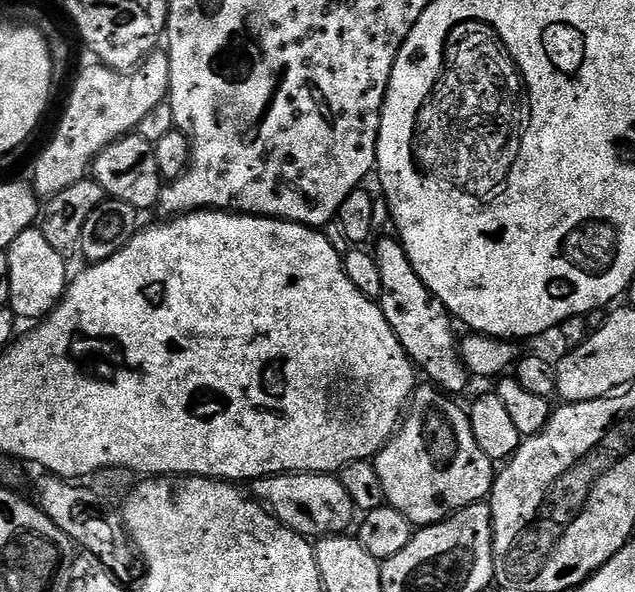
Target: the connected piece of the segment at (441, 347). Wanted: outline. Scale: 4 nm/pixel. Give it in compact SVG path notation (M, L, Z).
M394 236L383 237L373 245L375 262L381 270L381 295L377 304L385 319L397 335L397 339L412 361L420 370L427 372L426 380L440 388L448 395L460 395L467 389L469 370L461 360L461 341L455 338L456 326L445 303L434 300L421 275L413 271L413 263L409 263L409 255L403 242Z

